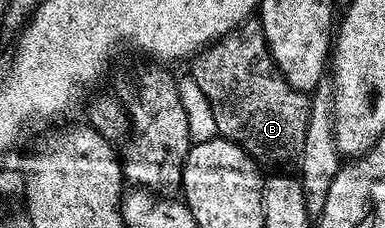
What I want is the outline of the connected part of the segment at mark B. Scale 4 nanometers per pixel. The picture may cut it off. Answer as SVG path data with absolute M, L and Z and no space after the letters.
M248 20L212 42L191 64L190 77L195 78L203 98L209 100L218 137L235 142L259 164L294 163L298 159L301 144L305 144L311 100L283 78L258 21Z

